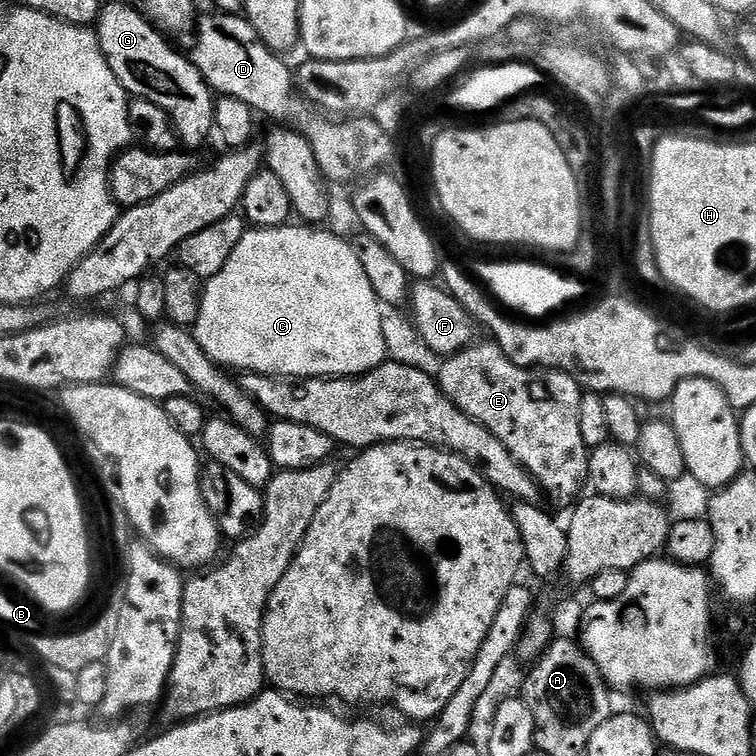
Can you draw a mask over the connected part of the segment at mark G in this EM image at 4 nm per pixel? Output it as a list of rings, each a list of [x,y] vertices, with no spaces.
[[[124,2],[124,4],[105,3],[101,7],[100,17],[96,19],[94,31],[100,40],[100,49],[110,66],[110,70],[114,70],[118,82],[122,82],[129,97],[141,96],[154,102],[154,106],[162,106],[162,110],[166,110],[170,114],[176,127],[176,133],[180,136],[180,143],[185,149],[196,150],[192,148],[202,147],[207,142],[208,135],[213,135],[216,126],[214,122],[216,100],[212,89],[208,87],[200,71],[192,64],[191,59],[185,53],[183,56],[182,53],[175,52],[168,45],[171,43],[156,31],[156,27],[128,2]]]

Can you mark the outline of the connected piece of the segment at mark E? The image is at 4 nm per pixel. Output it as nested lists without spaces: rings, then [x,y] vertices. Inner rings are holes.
[[[495,342],[480,343],[469,344],[441,363],[440,389],[456,408],[486,426],[514,454],[516,461],[540,483],[547,499],[549,496],[556,504],[571,505],[588,484],[590,450],[582,442],[578,423],[580,383],[559,368],[523,368],[510,362]]]

